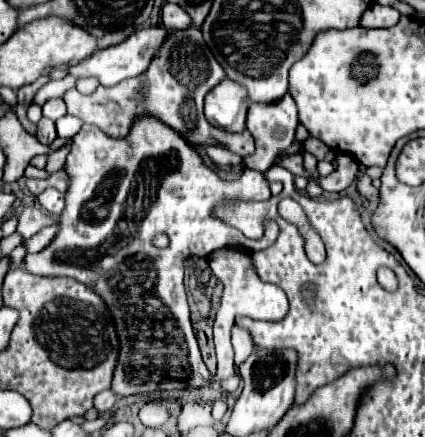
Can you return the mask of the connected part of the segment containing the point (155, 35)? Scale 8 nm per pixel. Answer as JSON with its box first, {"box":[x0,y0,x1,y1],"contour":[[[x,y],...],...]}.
{"box":[69,27,165,87],"contour":[[[163,27],[137,29],[123,43],[111,45],[111,47],[105,47],[105,49],[97,49],[91,57],[87,57],[85,61],[81,61],[79,65],[69,67],[69,75],[75,75],[75,77],[97,77],[103,87],[113,87],[113,85],[117,85],[117,83],[121,83],[125,79],[141,75],[149,67],[155,51],[159,49],[159,45],[163,41],[163,37],[165,37],[165,29]]]}

